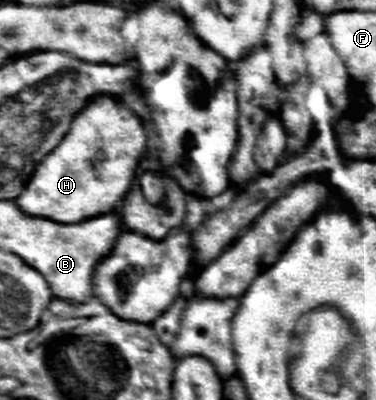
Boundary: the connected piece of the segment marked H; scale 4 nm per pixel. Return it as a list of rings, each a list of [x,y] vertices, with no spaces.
[[[111,98],[92,102],[75,119],[61,146],[57,146],[57,150],[53,150],[53,154],[49,154],[49,158],[45,158],[45,162],[35,169],[35,175],[19,196],[19,208],[27,216],[58,224],[84,224],[87,220],[114,213],[126,201],[128,192],[136,183],[140,171],[139,159],[146,148],[147,132],[129,109],[122,108],[119,102]]]

